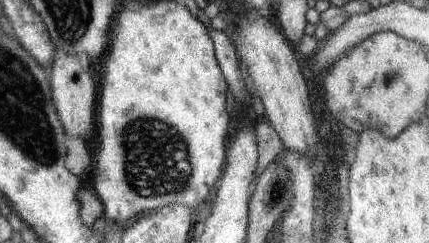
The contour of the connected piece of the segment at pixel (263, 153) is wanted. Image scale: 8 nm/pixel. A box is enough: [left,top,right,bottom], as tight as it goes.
[255,119,284,179]

